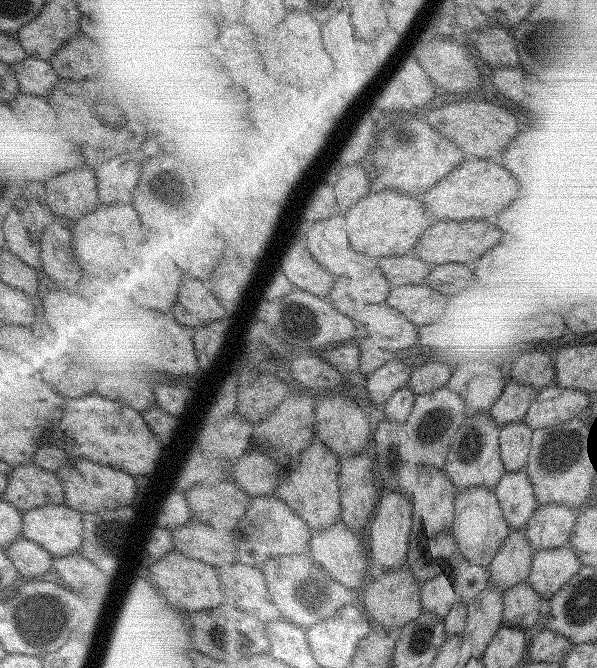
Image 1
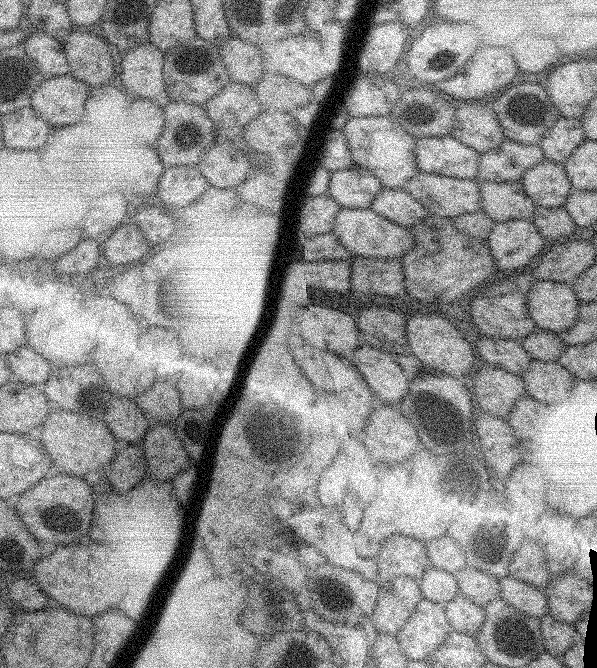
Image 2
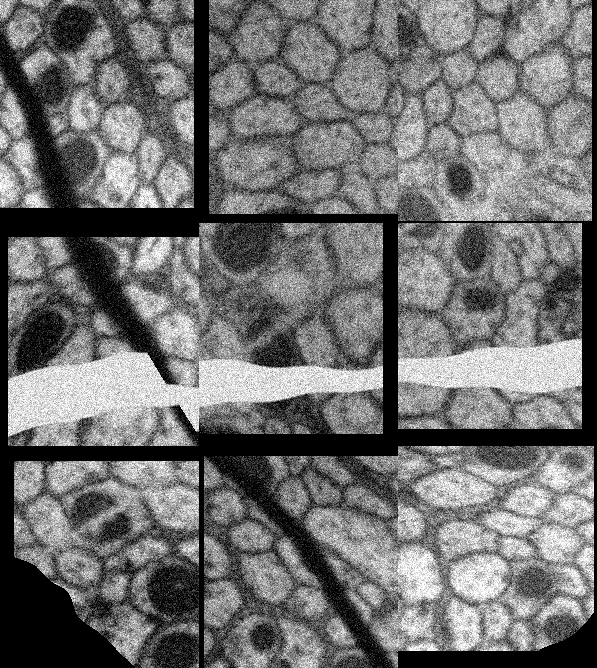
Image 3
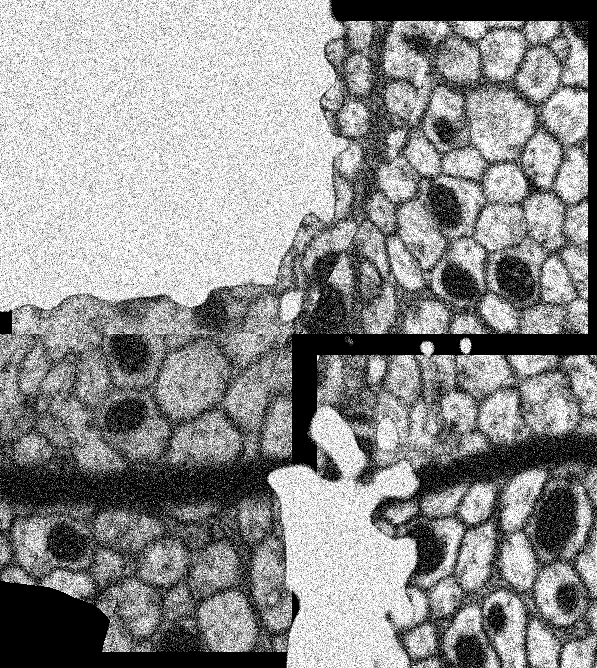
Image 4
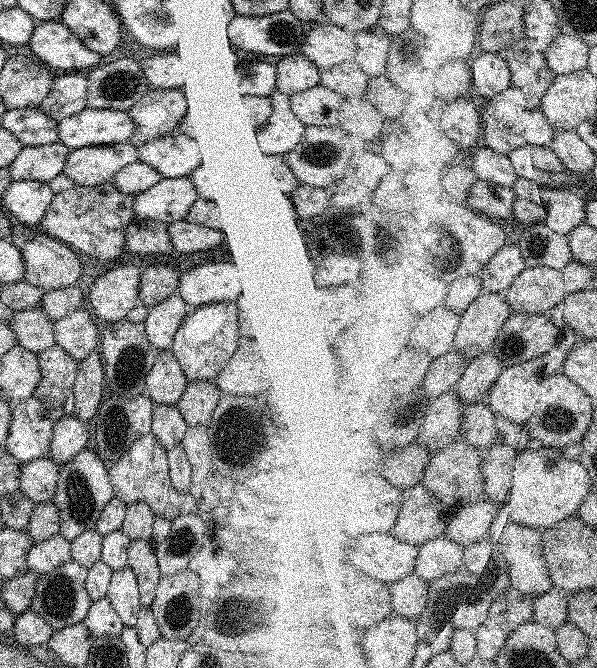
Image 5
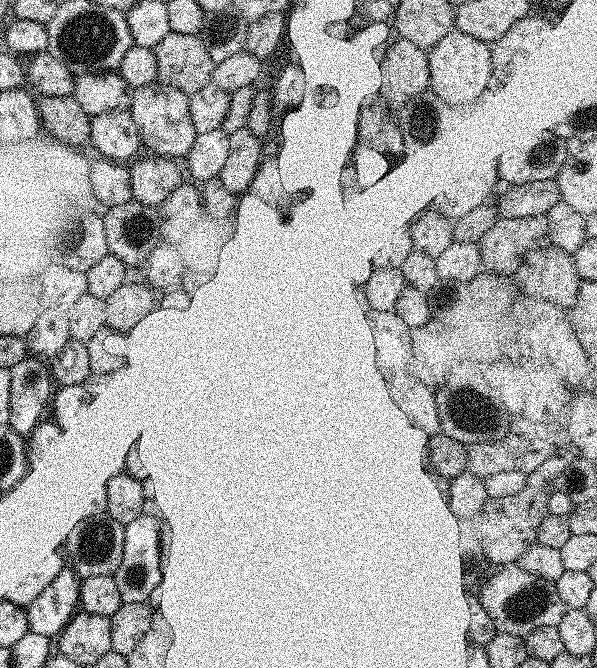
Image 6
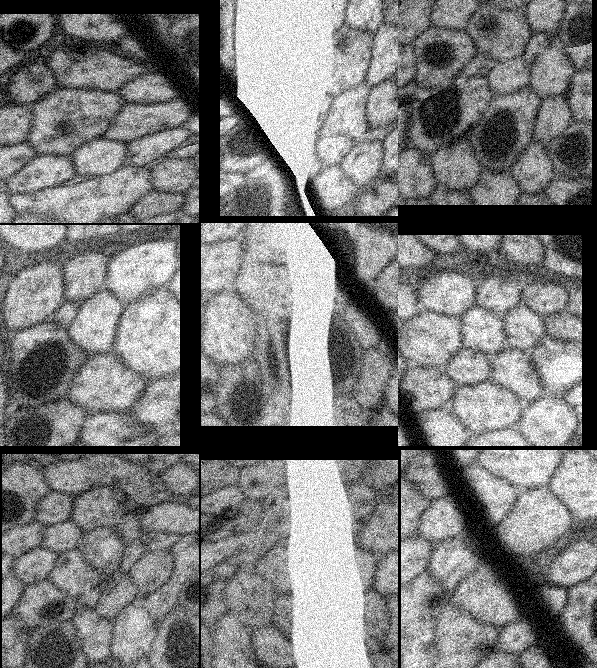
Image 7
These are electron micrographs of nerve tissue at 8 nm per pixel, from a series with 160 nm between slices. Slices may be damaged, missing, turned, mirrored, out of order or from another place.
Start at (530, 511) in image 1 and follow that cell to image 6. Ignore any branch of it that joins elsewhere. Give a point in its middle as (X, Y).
(148, 18)

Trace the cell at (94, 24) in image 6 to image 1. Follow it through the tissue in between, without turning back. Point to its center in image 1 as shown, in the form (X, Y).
(514, 562)

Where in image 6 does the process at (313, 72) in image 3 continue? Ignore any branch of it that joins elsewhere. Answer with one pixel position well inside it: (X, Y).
(405, 68)

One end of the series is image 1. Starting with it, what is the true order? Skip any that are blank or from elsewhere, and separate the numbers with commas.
1, 4, 3, 7, 2, 5, 6

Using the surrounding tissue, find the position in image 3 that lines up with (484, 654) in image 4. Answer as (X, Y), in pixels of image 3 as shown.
(285, 660)

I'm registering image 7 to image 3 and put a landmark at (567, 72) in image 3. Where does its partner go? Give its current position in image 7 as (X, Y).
(287, 644)

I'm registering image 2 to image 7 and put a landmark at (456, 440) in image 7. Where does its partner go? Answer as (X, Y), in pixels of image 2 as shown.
(50, 444)

